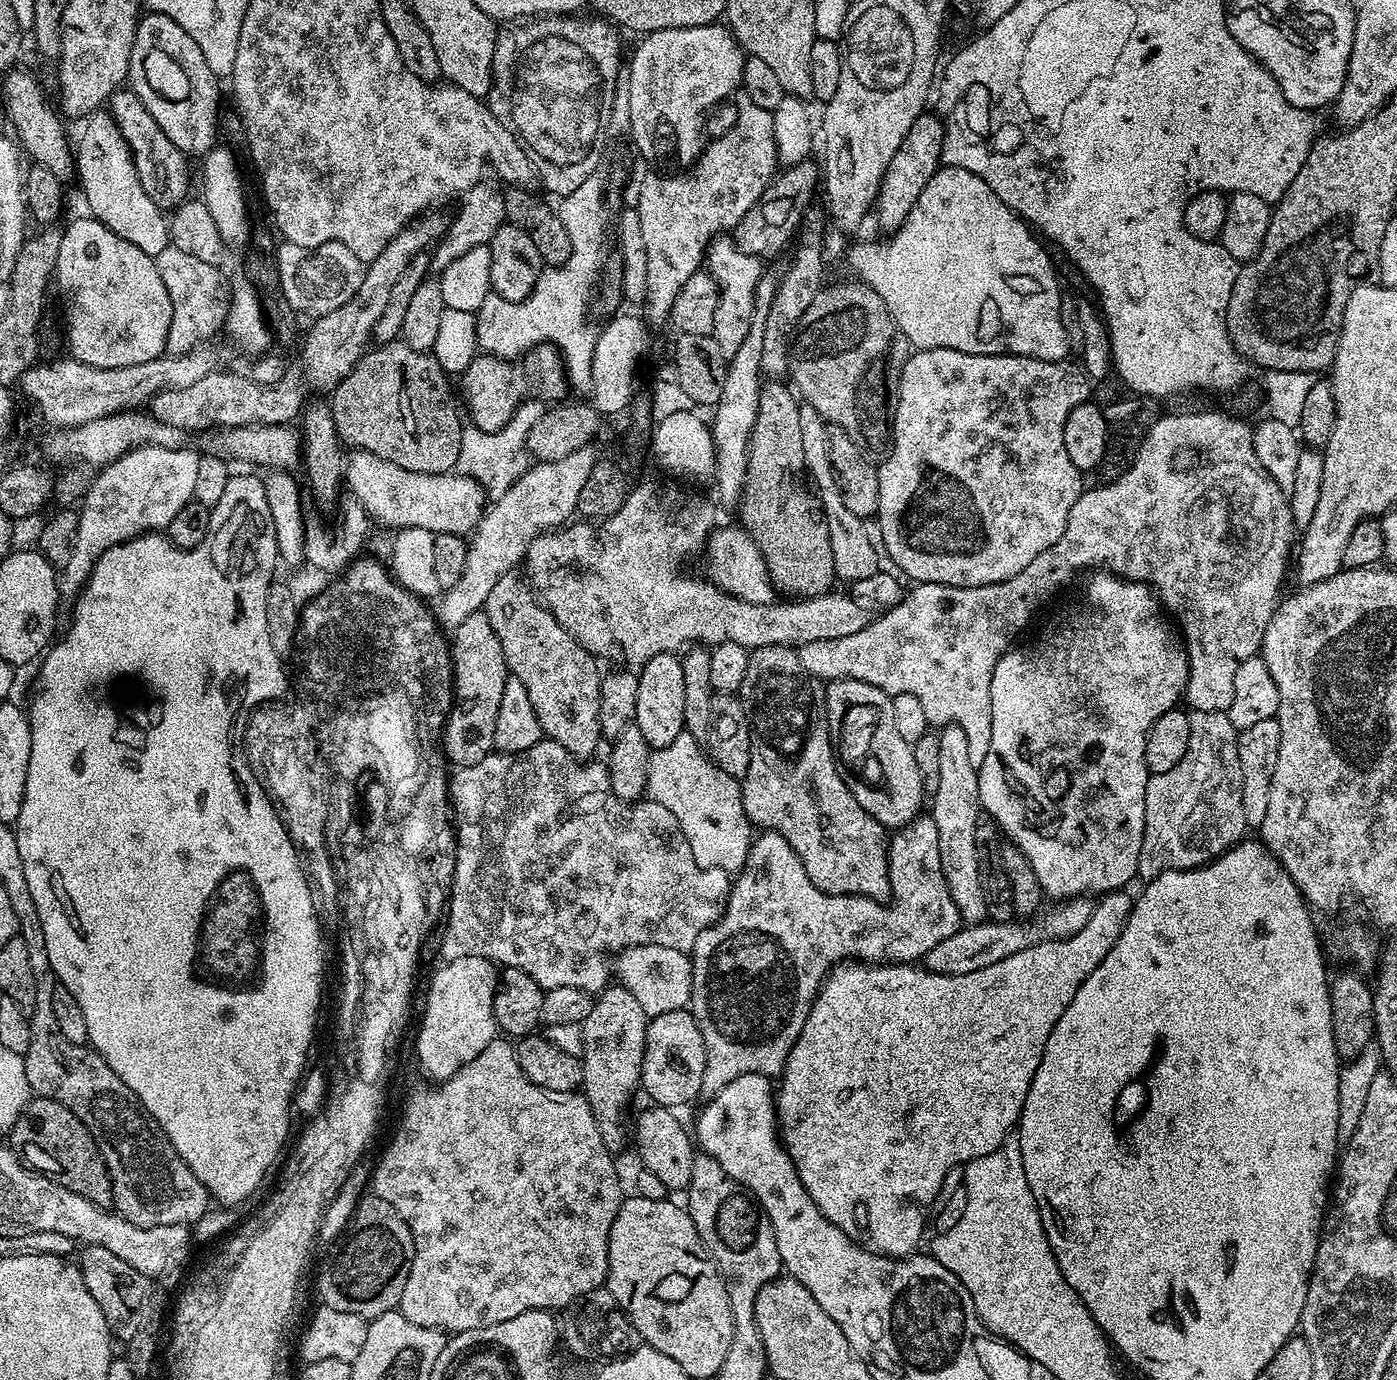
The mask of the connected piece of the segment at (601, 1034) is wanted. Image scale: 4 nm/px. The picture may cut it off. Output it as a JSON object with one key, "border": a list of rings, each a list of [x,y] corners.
{"border":[[[609,986],[593,999],[590,1014],[586,1014],[580,1025],[584,1043],[582,1095],[588,1099],[590,1110],[598,1122],[602,1142],[613,1154],[619,1154],[624,1148],[624,1111],[632,1095],[640,1088],[649,1019],[630,990],[623,986]]]}

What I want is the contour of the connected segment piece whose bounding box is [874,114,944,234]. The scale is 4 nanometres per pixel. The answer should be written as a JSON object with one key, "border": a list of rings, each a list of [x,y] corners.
{"border":[[[921,114],[914,118],[914,126],[902,138],[902,146],[890,158],[890,166],[886,166],[886,174],[882,174],[880,189],[876,195],[874,205],[874,220],[880,223],[880,228],[885,234],[897,232],[904,225],[910,210],[914,210],[914,202],[926,190],[926,182],[934,178],[934,174],[942,167],[940,155],[944,145],[944,121],[939,115]]]}

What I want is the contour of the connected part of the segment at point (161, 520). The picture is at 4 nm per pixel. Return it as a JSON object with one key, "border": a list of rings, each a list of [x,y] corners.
{"border":[[[151,444],[130,450],[114,462],[103,465],[97,471],[100,473],[91,477],[88,490],[78,504],[78,538],[70,553],[70,562],[58,572],[61,597],[72,598],[79,593],[92,567],[110,546],[167,529],[174,514],[178,514],[182,506],[193,503],[201,458],[201,453],[191,452],[188,446],[163,448]]]}

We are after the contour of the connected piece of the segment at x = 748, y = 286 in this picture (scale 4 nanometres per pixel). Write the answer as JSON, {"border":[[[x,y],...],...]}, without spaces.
{"border":[[[717,238],[708,246],[706,253],[706,270],[720,287],[718,310],[714,310],[714,330],[712,337],[718,342],[724,357],[729,358],[737,353],[738,346],[745,341],[749,333],[751,315],[754,314],[755,287],[760,277],[765,275],[761,257],[742,254],[731,238]]]}

